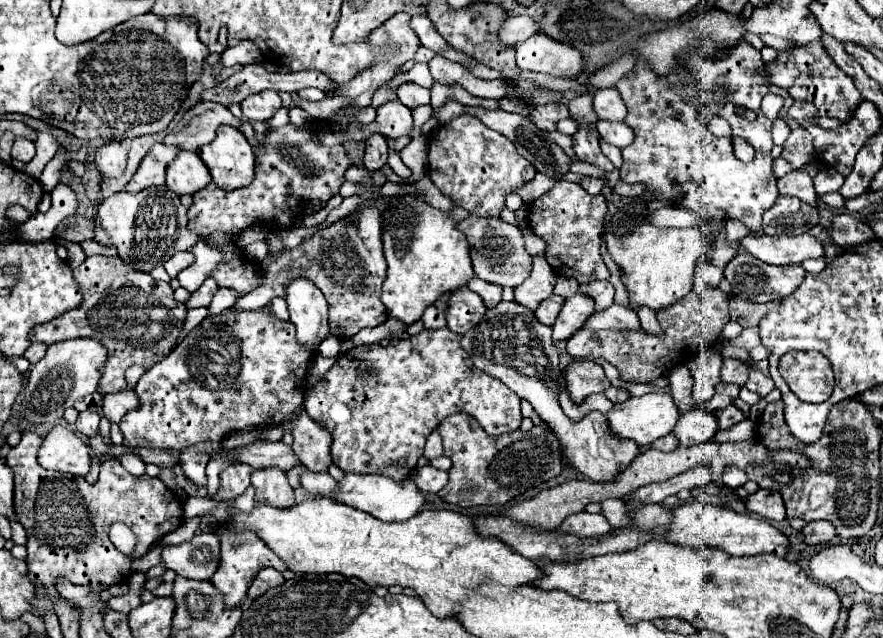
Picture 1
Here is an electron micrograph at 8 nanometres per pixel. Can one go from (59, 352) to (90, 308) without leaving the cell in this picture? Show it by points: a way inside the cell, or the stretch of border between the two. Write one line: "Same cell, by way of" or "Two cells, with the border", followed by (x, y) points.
Two cells, with the border (48, 346), (53, 345), (53, 343), (83, 337), (90, 337), (102, 343), (103, 347), (107, 350), (107, 360), (100, 368), (100, 381), (97, 390)

